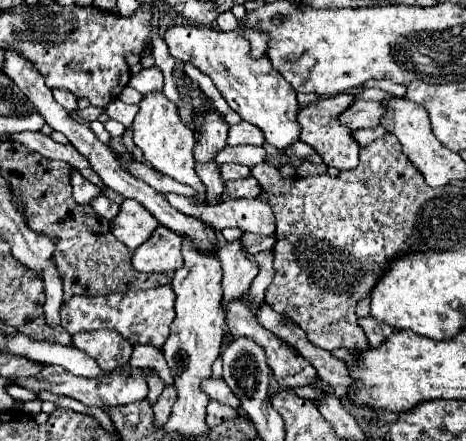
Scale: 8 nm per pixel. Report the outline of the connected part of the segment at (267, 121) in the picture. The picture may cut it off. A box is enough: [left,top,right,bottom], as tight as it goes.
[163,26,299,152]

